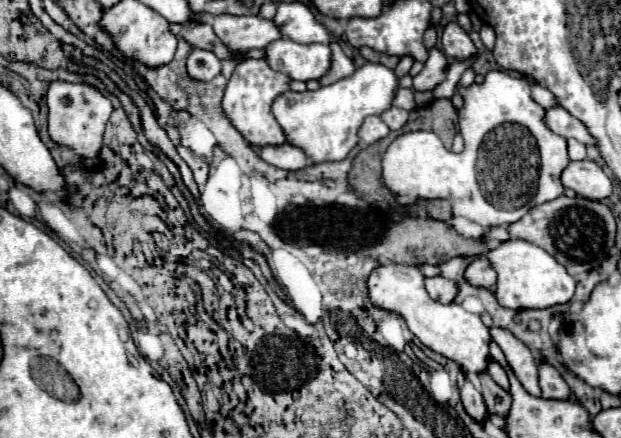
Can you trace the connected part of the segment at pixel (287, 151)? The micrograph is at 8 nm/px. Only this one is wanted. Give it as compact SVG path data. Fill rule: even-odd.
M280 144L280 146L264 146L260 150L260 156L272 164L272 166L278 166L282 170L302 170L302 168L308 168L312 166L312 158L308 158L304 154L304 150L300 150L298 146L292 146L292 144Z

